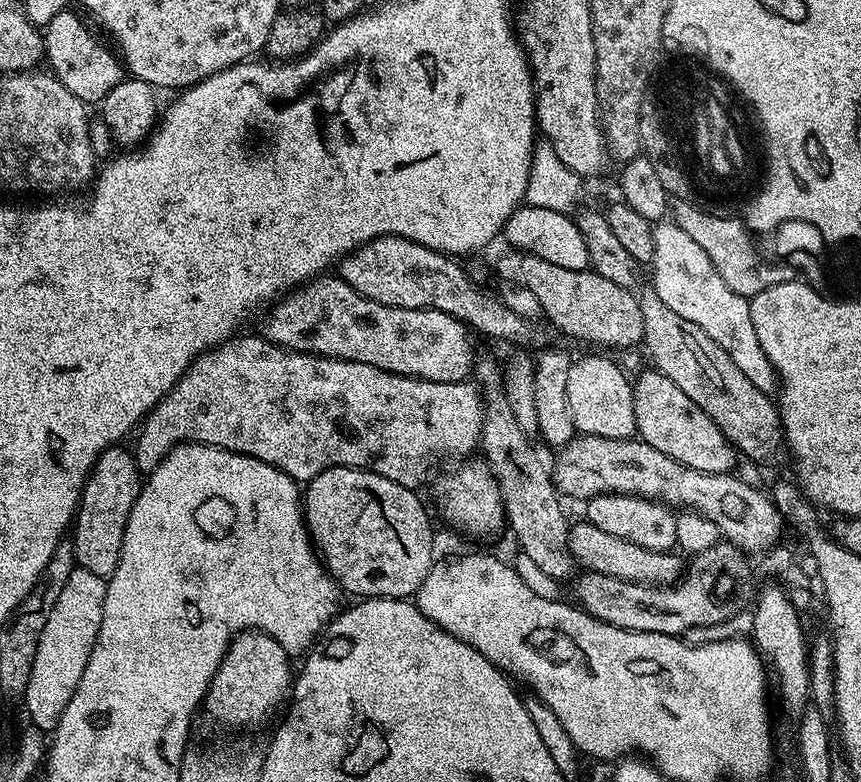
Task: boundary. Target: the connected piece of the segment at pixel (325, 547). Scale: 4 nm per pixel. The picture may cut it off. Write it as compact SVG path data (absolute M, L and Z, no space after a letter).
M327 468L312 480L307 481L302 492L304 506L304 524L308 528L308 535L312 537L313 545L332 579L340 585L345 593L353 592L356 598L387 598L389 600L403 600L415 597L424 584L426 574L434 563L432 556L432 520L424 509L422 501L416 497L417 493L406 486L398 486L398 482L390 482L390 478L382 478L378 474L368 472L364 468Z

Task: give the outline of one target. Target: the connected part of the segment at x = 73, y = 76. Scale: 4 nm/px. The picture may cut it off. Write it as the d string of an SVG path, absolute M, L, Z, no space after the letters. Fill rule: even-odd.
M65 10L54 14L50 22L43 25L42 35L44 38L44 60L50 69L51 75L70 90L85 105L96 106L106 94L122 79L120 64L116 56L108 48L103 48L98 41L92 37L92 32L72 13Z

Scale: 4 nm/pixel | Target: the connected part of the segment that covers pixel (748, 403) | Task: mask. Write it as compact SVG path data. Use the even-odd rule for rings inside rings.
M650 286L642 288L638 292L644 319L642 348L652 359L651 367L666 374L666 378L670 378L690 402L703 410L741 457L749 456L756 464L787 465L790 453L784 442L784 427L780 425L780 409L773 397L758 390L758 386L734 366L730 354L706 334L706 330L698 330L694 322L686 322L686 318L674 314L674 310L670 310Z

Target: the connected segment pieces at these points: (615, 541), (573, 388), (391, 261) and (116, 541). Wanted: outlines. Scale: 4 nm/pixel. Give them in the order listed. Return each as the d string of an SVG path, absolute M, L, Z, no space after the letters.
M587 518L581 519L581 524L573 523L568 530L568 548L572 551L573 561L578 562L581 569L589 572L597 572L603 576L610 578L618 578L626 582L634 582L635 584L651 584L653 586L667 586L679 581L680 577L686 571L685 561L679 555L672 556L671 551L655 552L649 548L638 546L634 542L630 542L626 538L618 538L618 534L606 534L606 530L598 530L598 526L594 526Z
M604 356L573 359L570 375L566 381L566 402L570 402L570 418L577 433L615 440L626 440L636 436L633 381L617 361L616 364Z
M379 236L367 240L354 252L349 252L338 264L338 275L367 300L388 308L437 308L456 320L463 320L475 333L481 332L492 340L509 340L524 350L544 350L554 335L544 322L533 322L527 316L514 314L503 299L487 296L471 275L464 272L463 263L442 252L435 252L401 236Z
M113 446L102 452L96 459L95 466L92 467L92 471L89 472L88 478L84 482L84 490L80 494L80 506L74 517L74 527L70 532L72 549L79 567L90 570L90 574L98 574L105 578L114 574L120 561L126 522L130 518L130 510L138 498L141 487L142 473L136 464L135 455L129 449L127 452L124 446Z

